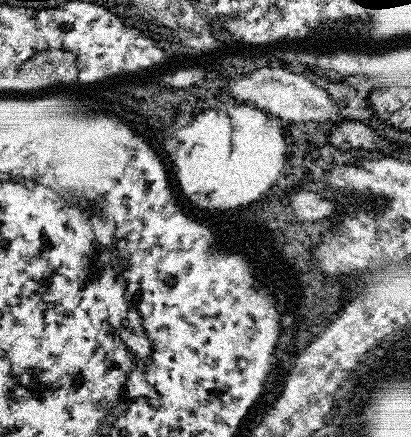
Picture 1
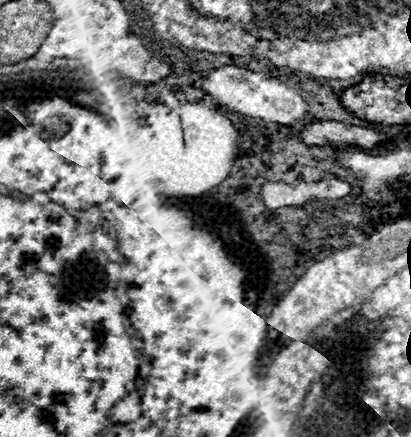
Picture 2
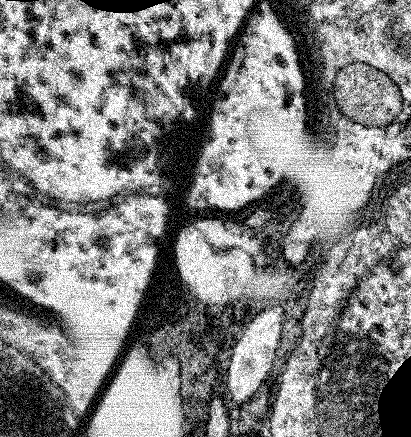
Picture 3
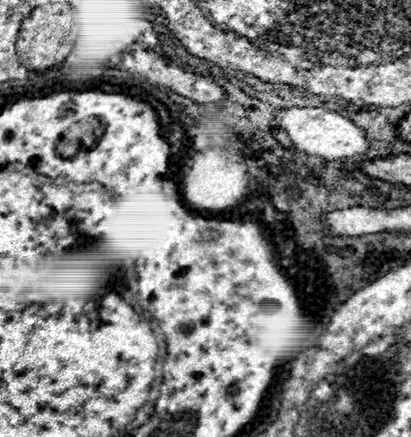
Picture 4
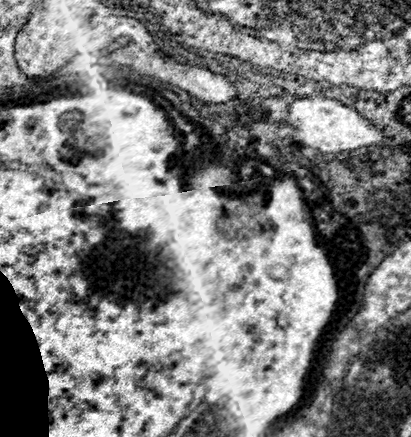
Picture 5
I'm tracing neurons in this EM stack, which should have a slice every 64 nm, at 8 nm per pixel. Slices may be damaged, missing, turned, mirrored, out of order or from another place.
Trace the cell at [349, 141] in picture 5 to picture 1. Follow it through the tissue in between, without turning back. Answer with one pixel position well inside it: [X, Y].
[278, 91]

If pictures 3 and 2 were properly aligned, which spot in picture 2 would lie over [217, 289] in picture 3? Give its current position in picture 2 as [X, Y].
[210, 147]

